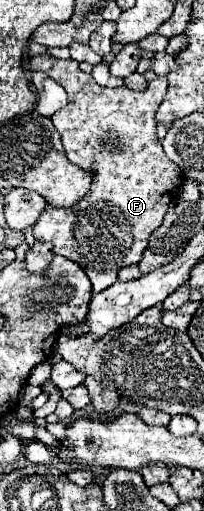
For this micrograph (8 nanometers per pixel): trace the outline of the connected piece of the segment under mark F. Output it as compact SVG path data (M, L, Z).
M39 54L31 58L31 70L41 70L59 82L67 96L69 104L59 110L51 120L55 130L61 134L65 154L71 164L81 166L83 170L91 172L91 188L83 200L79 200L73 208L53 208L49 206L39 222L33 226L33 236L39 242L53 242L53 250L59 256L65 256L77 262L93 284L93 292L101 292L115 284L117 272L125 266L137 264L151 232L163 222L169 202L177 196L179 186L183 182L181 168L169 160L163 152L163 146L157 138L157 124L155 124L155 110L167 92L167 78L155 76L145 90L129 90L129 88L103 88L99 86L91 74L85 74L79 68L79 62L73 58L59 60L49 54Z

